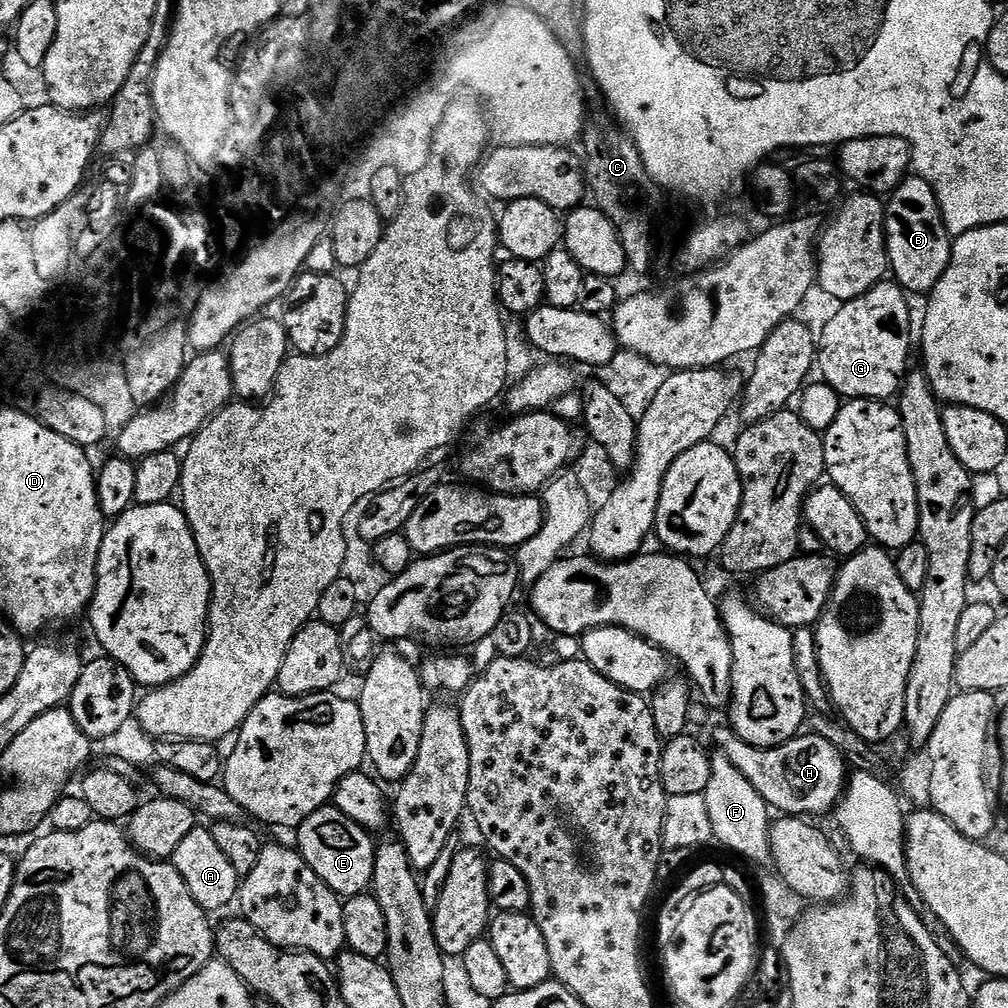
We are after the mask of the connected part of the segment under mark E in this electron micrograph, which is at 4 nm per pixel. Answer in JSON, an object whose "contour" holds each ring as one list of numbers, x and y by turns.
{"contour":[[334,806,314,810,314,814,310,814,310,818,306,818,306,822,295,829,294,836,294,844,300,857,337,896,363,896,371,889,377,850,377,845,372,844,373,833,358,826,358,822,346,818,342,810]]}

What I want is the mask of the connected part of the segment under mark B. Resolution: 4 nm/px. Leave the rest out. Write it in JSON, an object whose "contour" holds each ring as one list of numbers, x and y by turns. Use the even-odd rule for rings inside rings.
{"contour":[[909,175,887,197,884,206,884,237,888,267,895,283,908,294,932,292,934,286,938,286,938,278,942,278,948,269,953,237,946,230,934,190,919,176]]}

